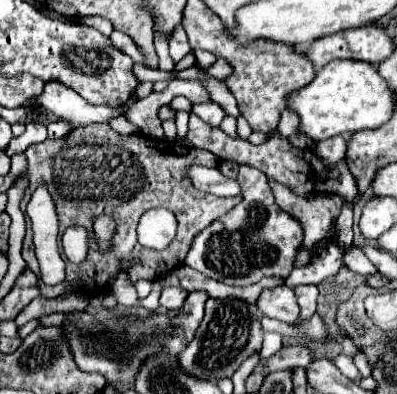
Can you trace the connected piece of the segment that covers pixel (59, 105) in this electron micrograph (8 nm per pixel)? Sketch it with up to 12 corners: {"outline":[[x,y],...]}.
{"outline":[[49,80],[23,107],[47,108],[73,128],[109,122],[121,106],[87,104],[77,92]]}

